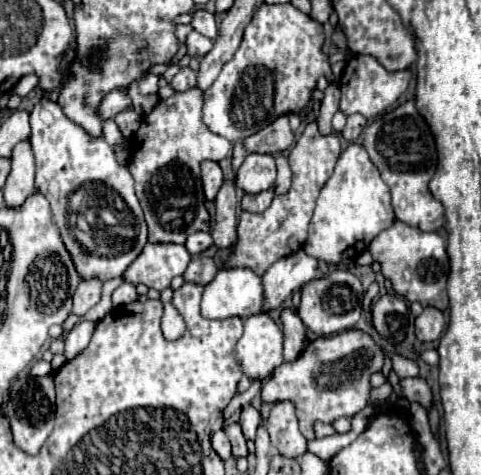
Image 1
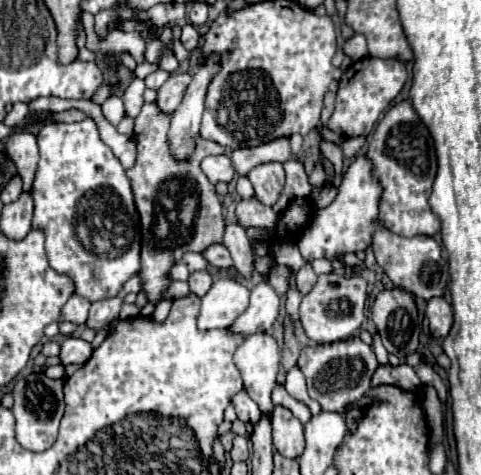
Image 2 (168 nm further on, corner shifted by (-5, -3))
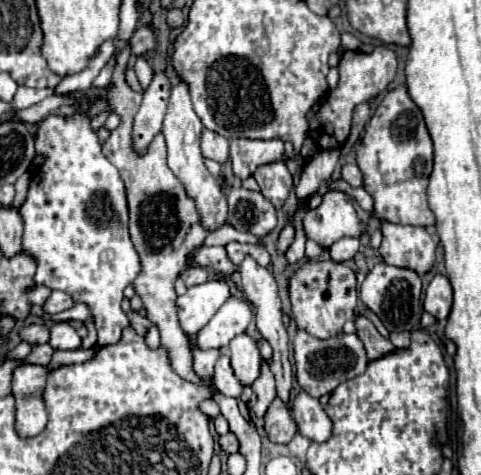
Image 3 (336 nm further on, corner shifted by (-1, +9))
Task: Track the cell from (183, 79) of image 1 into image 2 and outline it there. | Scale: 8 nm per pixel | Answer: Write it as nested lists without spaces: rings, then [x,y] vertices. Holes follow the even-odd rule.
[[[186,72],[186,74],[172,74],[164,82],[164,86],[158,90],[158,100],[156,100],[156,104],[162,108],[162,112],[174,112],[178,108],[190,80],[192,80],[192,76]]]

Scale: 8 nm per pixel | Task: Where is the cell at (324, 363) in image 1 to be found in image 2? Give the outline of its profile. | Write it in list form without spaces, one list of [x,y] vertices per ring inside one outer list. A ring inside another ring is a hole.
[[[354,336],[348,340],[338,340],[334,344],[304,348],[298,358],[298,368],[306,378],[310,398],[314,398],[322,406],[322,410],[344,414],[344,408],[358,402],[370,388],[370,378],[378,368],[378,360],[372,348],[358,336]]]

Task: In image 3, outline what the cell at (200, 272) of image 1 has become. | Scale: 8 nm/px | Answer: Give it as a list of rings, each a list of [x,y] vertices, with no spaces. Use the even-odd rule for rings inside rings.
[[[188,266],[188,268],[184,268],[182,272],[180,272],[180,278],[184,280],[184,284],[186,284],[186,288],[190,288],[190,286],[194,286],[194,284],[202,284],[202,282],[206,282],[206,270],[204,268],[200,268],[200,266]]]

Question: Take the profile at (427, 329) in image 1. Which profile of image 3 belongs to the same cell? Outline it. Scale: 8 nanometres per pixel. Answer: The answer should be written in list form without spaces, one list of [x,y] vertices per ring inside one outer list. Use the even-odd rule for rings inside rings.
[[[436,274],[426,288],[424,310],[430,312],[436,320],[446,320],[452,310],[452,286],[450,280],[442,274]]]

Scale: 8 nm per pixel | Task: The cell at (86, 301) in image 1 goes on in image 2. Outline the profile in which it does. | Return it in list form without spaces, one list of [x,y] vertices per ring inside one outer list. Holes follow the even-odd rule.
[[[74,294],[62,308],[62,320],[74,322],[74,324],[84,324],[88,320],[88,310],[90,310],[90,300]]]

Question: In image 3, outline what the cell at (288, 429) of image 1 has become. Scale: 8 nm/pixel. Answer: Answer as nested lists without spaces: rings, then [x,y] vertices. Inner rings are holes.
[[[274,398],[274,402],[268,406],[264,420],[266,420],[264,430],[266,430],[268,438],[276,444],[288,444],[294,438],[294,434],[298,432],[296,424],[290,416],[290,410],[278,398]]]

